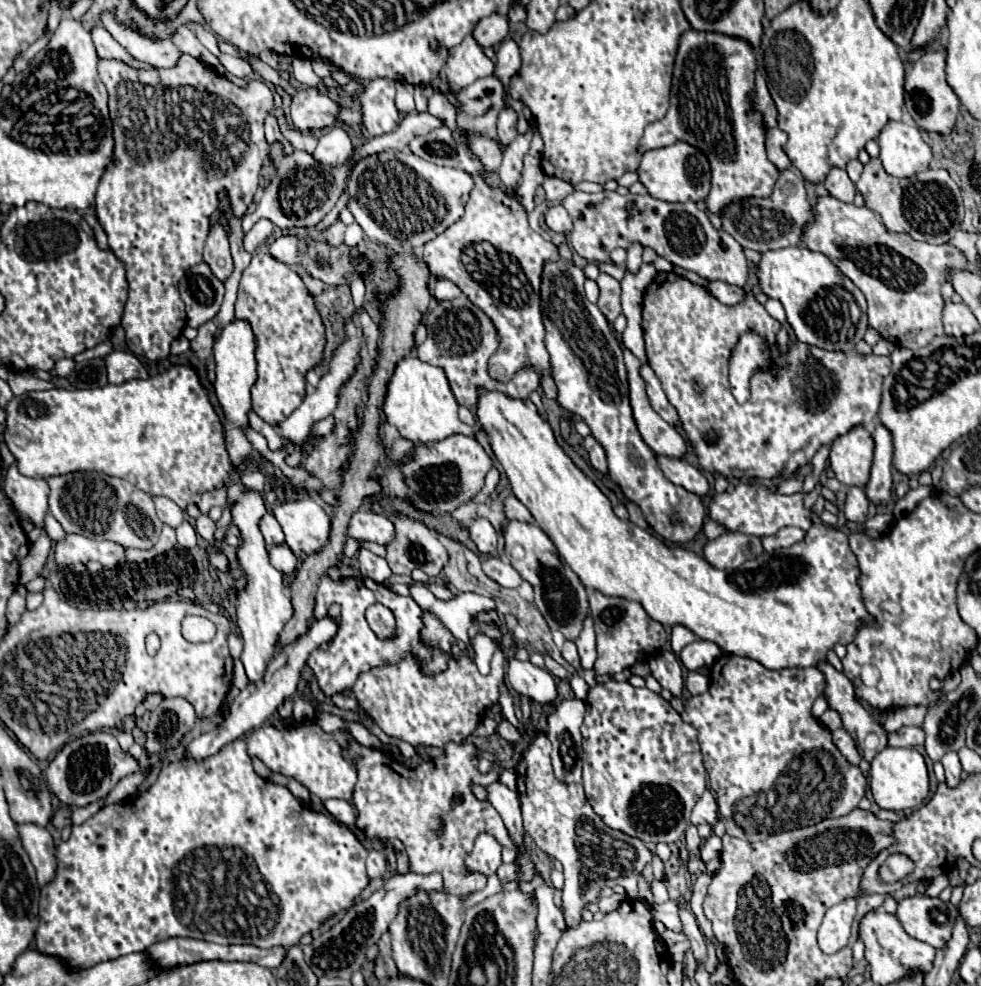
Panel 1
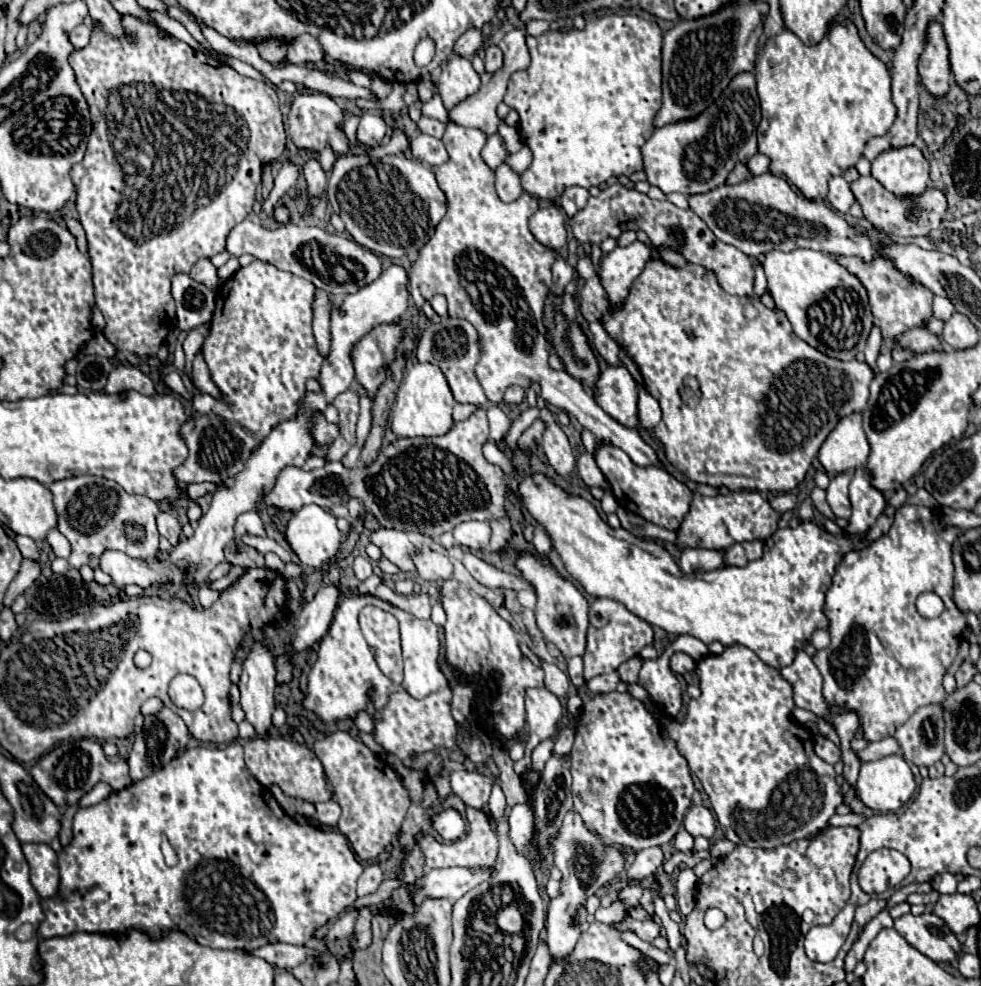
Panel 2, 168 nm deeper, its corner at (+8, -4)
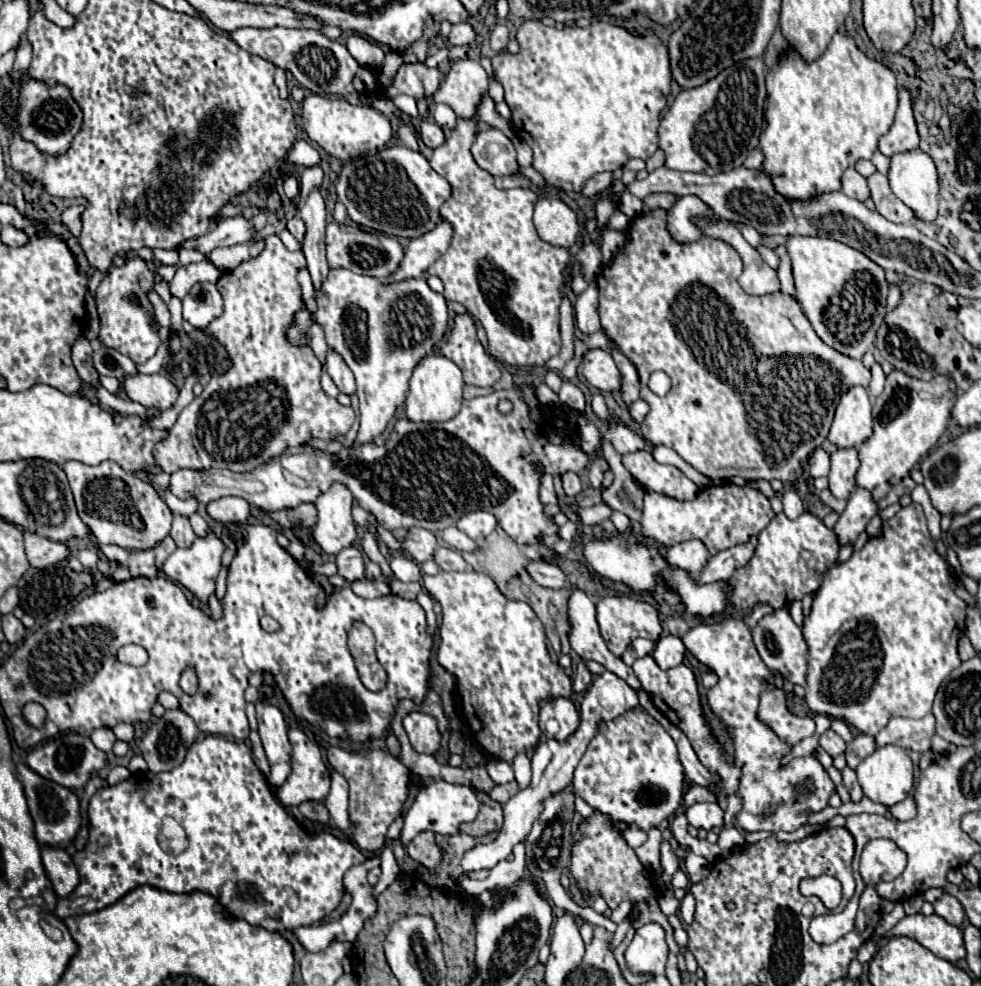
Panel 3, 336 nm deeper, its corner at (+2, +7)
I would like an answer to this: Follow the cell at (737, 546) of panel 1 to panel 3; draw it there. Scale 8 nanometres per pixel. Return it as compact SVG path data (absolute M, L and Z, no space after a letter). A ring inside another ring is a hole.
M690 540L674 544L666 552L666 562L670 568L680 568L690 576L696 576L708 560L708 552L700 540Z

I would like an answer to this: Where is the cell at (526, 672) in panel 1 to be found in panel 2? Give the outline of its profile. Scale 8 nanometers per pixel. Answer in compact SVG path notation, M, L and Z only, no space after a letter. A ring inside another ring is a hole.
M546 687L526 689L526 721L528 721L528 739L524 757L514 763L514 771L522 776L531 768L531 754L544 739L550 739L556 733L556 725L564 715L564 707L558 697Z

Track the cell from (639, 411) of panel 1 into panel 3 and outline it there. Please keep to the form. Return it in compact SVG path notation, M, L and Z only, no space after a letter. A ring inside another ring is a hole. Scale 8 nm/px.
M588 350L582 356L582 374L600 392L618 392L622 386L620 372L612 356L604 350Z

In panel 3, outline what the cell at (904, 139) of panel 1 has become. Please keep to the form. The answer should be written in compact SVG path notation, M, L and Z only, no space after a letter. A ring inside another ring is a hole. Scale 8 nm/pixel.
M920 150L914 152L902 152L894 154L890 162L890 172L888 172L890 188L896 194L898 200L902 200L918 220L932 222L938 216L938 174L932 158Z

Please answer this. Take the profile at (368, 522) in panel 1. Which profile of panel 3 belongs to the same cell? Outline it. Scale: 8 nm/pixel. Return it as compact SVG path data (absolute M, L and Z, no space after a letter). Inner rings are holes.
M410 528L410 536L402 540L404 554L414 558L418 564L434 558L436 550L436 536L424 528Z

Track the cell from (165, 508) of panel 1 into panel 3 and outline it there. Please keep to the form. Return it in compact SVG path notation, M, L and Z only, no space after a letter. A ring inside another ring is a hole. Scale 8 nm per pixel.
M174 516L170 536L172 536L172 540L176 542L178 548L190 548L192 542L196 540L196 534L192 532L190 522L188 522L188 518L184 518L184 516Z

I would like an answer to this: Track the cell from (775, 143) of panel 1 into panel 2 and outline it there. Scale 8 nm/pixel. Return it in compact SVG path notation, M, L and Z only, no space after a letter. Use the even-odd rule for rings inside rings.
M756 153L754 157L750 157L746 165L752 171L752 175L764 175L764 173L770 171L770 159L762 153Z

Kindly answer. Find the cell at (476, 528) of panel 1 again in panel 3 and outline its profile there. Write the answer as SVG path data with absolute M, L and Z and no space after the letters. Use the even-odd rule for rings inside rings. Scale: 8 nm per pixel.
M484 510L468 512L466 516L462 516L458 520L458 530L462 530L464 534L468 534L476 542L482 540L482 538L486 538L494 528L496 528L494 516L490 512L484 512Z

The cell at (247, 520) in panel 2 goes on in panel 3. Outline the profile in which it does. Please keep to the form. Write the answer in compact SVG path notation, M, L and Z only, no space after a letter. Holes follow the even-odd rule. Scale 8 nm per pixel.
M224 496L206 504L206 512L214 522L238 522L244 524L250 514L250 504L236 496Z

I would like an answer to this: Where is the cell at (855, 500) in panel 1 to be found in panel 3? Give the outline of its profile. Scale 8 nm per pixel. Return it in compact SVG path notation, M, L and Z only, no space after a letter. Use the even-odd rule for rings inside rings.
M838 448L830 454L830 492L840 498L848 500L850 492L854 490L854 476L858 470L858 452L856 448Z

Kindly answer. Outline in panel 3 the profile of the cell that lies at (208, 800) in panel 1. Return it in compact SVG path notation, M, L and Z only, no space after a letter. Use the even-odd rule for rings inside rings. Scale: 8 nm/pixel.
M206 736L196 740L190 746L186 760L170 772L138 772L116 786L100 788L90 800L88 818L90 840L86 848L74 856L74 864L80 872L80 890L76 888L70 896L58 900L54 910L58 918L102 910L136 886L150 884L176 894L192 890L216 894L230 916L244 918L246 922L266 930L284 932L310 926L338 908L344 894L344 872L364 860L362 852L346 840L328 832L306 832L274 800L266 778L254 764L250 746L242 740L226 740L224 736ZM164 816L172 816L186 830L190 844L180 856L170 856L158 844L158 832ZM294 894L298 904L288 906L288 898Z

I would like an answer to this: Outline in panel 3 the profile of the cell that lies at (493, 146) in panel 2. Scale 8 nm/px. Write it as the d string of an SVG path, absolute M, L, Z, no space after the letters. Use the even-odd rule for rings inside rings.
M498 128L478 132L470 152L476 164L488 170L492 176L512 176L520 170L510 138L504 136Z

